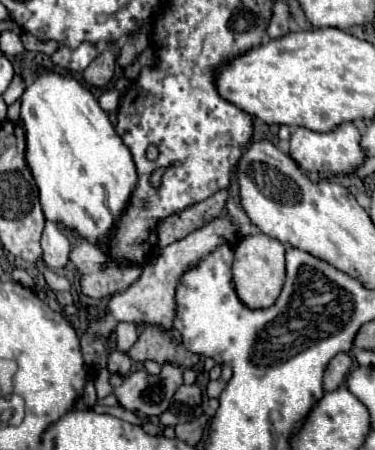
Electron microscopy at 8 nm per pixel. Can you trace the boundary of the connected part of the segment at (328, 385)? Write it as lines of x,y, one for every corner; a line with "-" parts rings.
338,353
336,357
332,357
332,361
328,363
328,367
324,371
324,391
338,389
338,385
346,377
350,365
352,365
352,359
346,353

